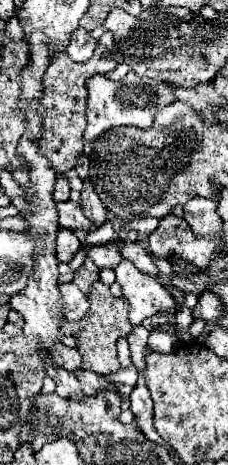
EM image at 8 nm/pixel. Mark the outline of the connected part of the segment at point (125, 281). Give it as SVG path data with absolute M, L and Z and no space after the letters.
M122 258L114 268L116 282L122 286L124 298L130 302L130 324L138 326L156 312L176 312L178 304L158 278L140 272L130 260Z

